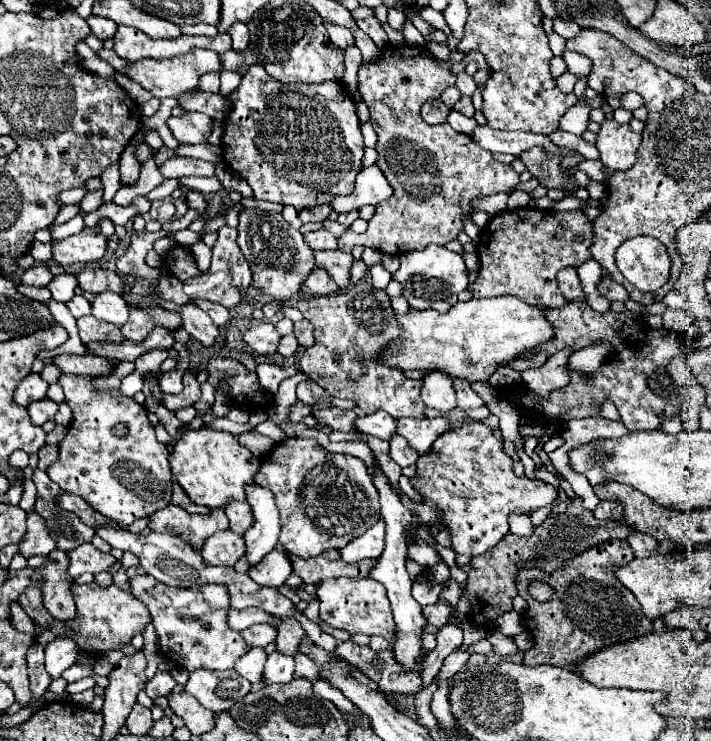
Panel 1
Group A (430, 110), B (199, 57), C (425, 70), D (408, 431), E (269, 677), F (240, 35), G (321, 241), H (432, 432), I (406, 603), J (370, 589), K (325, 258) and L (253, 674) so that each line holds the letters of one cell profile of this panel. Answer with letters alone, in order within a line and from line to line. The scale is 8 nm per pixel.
A
B
C
D H
E
F
G
I
J
K
L

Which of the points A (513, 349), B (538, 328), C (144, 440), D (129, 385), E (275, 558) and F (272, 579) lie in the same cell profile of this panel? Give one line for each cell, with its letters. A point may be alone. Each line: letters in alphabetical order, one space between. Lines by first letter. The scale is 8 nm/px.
A B
C
D
E F

